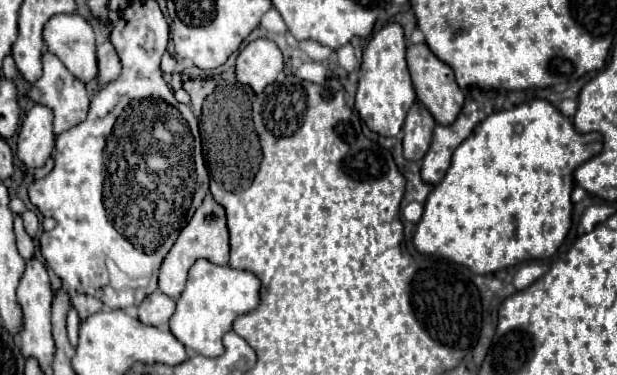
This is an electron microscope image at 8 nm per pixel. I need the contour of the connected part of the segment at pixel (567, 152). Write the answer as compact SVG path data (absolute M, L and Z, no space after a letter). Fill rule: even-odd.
M543 99L523 103L515 109L491 113L455 149L451 169L429 193L413 239L417 251L423 255L451 259L481 275L519 265L527 259L551 259L571 229L569 213L573 215L573 171L577 165L601 153L601 149L601 133L577 133L571 119Z

